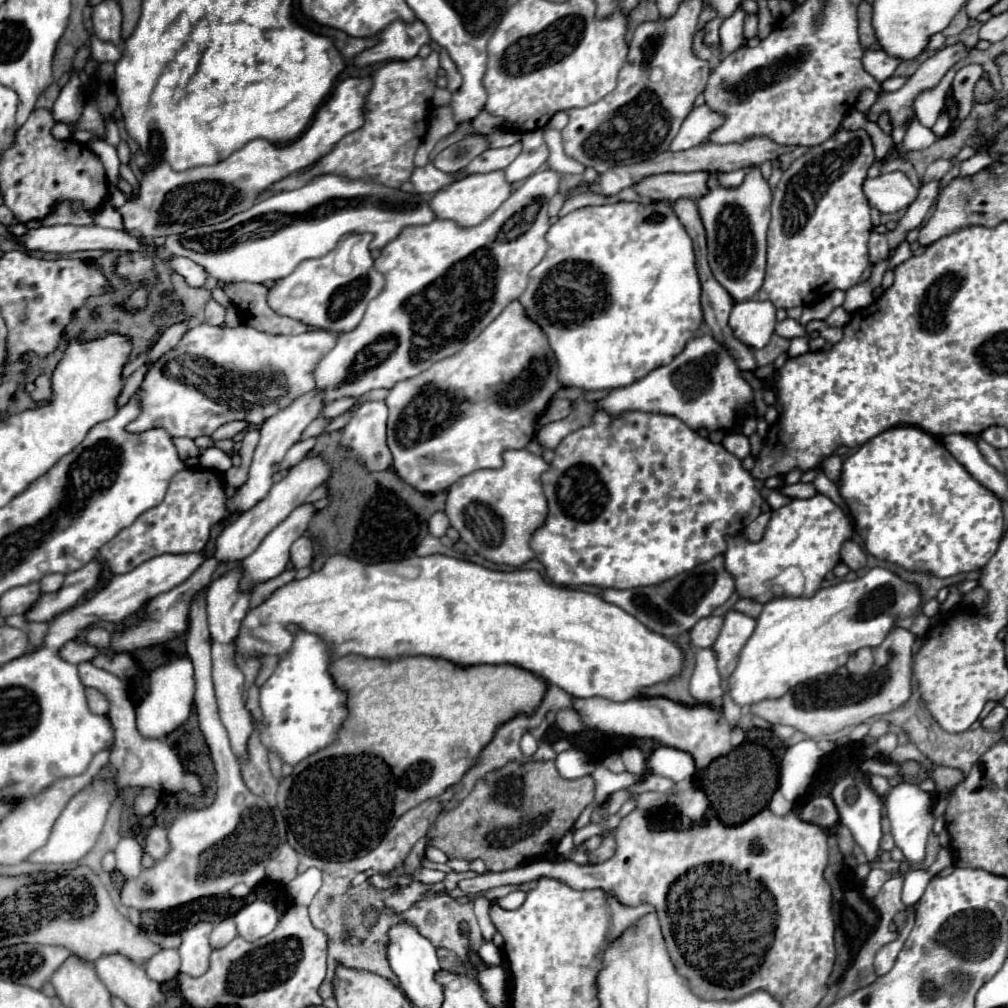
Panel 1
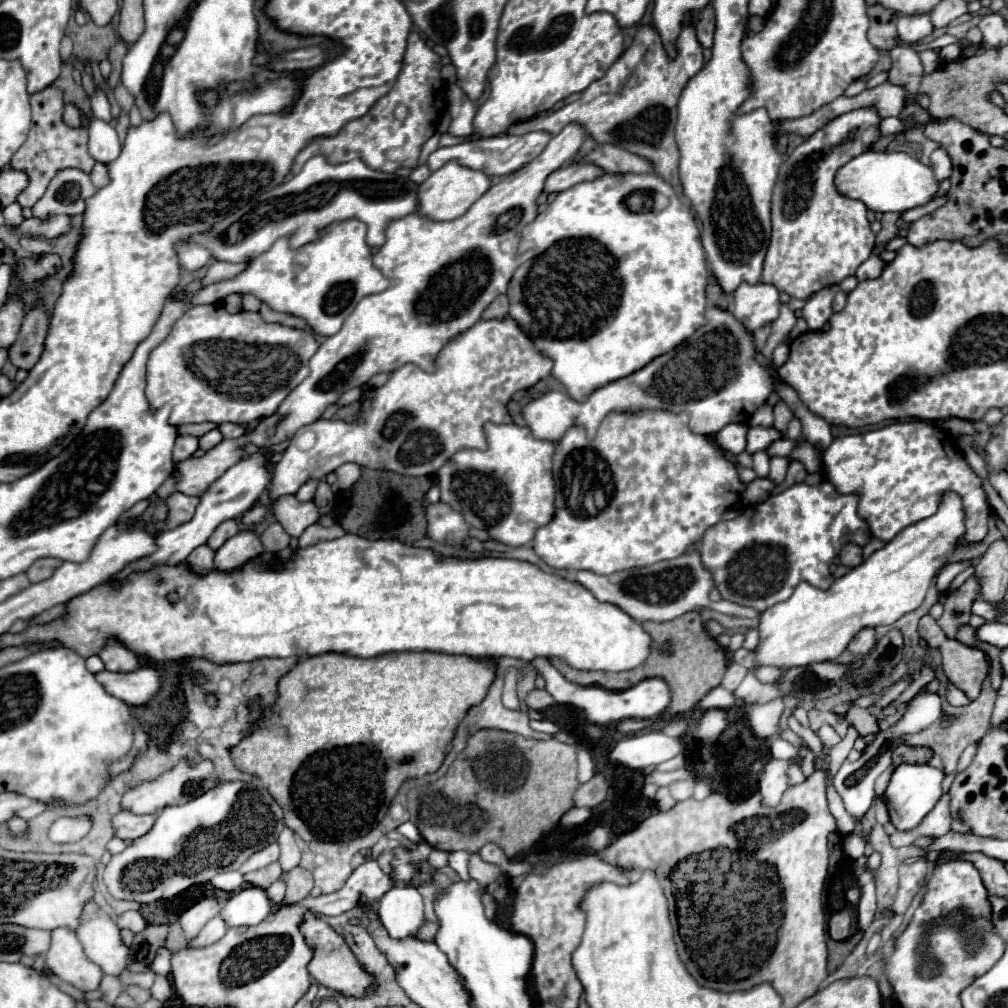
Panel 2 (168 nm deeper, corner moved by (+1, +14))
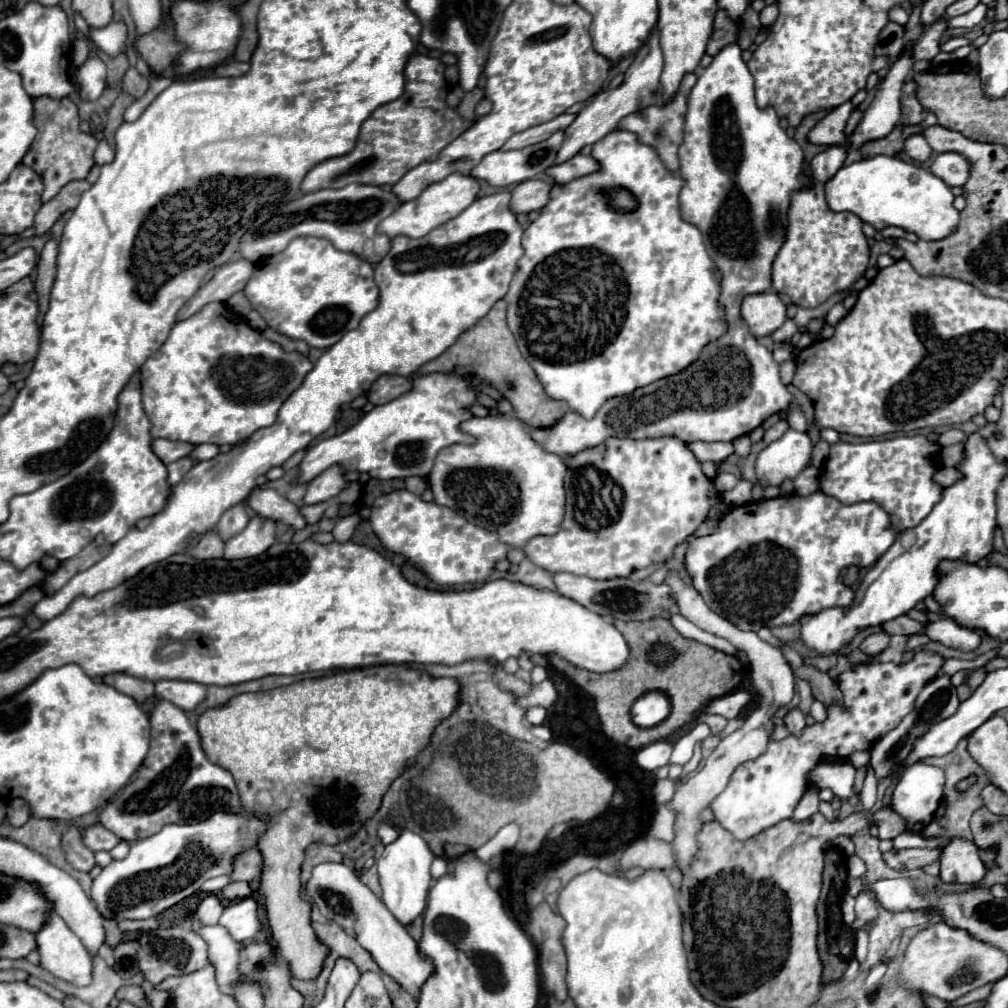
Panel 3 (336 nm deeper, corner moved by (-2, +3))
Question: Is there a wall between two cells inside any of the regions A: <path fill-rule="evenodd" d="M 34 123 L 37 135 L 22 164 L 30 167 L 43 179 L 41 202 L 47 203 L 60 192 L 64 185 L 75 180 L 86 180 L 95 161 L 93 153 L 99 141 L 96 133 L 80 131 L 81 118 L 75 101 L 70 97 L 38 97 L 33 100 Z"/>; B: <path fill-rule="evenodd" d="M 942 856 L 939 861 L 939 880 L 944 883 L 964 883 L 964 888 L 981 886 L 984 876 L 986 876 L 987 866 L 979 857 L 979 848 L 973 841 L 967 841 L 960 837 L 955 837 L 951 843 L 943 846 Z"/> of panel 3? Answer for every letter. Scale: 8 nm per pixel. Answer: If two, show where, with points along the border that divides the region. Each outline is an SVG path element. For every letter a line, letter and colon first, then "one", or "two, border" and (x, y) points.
A: one
B: one

